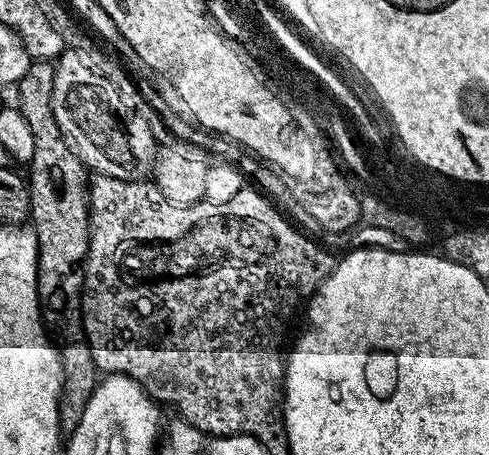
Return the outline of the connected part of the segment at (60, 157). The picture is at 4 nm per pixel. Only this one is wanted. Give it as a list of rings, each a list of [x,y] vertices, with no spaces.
[[[31,60],[24,79],[16,86],[18,101],[16,108],[24,115],[24,123],[32,130],[32,159],[28,162],[28,188],[30,191],[29,224],[38,240],[38,309],[42,312],[42,324],[56,338],[57,350],[62,360],[62,400],[58,411],[58,423],[63,434],[74,432],[80,423],[82,412],[88,407],[94,389],[100,380],[100,370],[92,359],[92,351],[82,329],[82,284],[86,251],[90,242],[90,190],[88,170],[84,162],[74,153],[70,142],[60,131],[56,115],[52,115],[52,87],[54,86],[55,66],[49,61]]]

